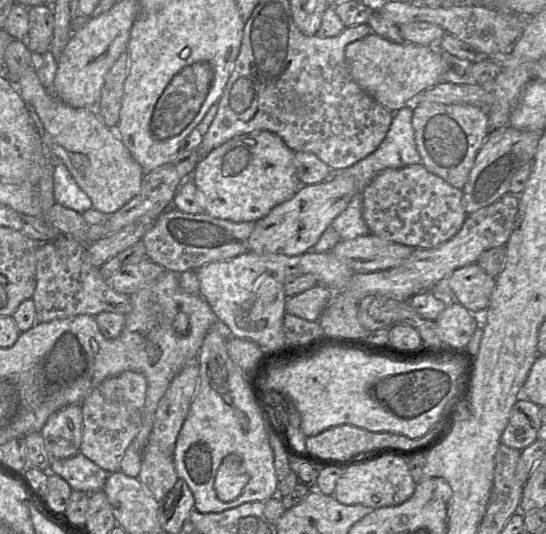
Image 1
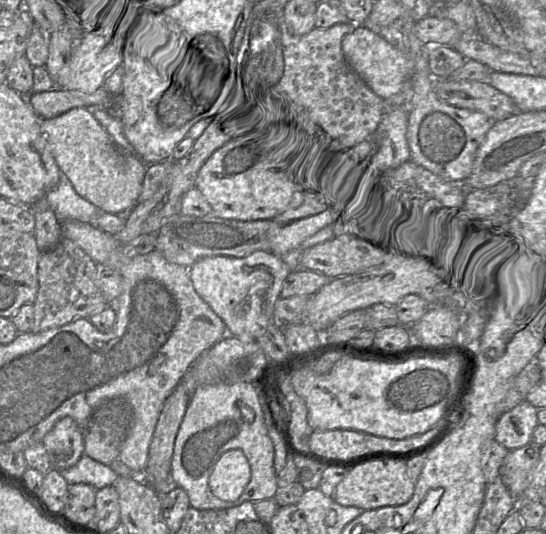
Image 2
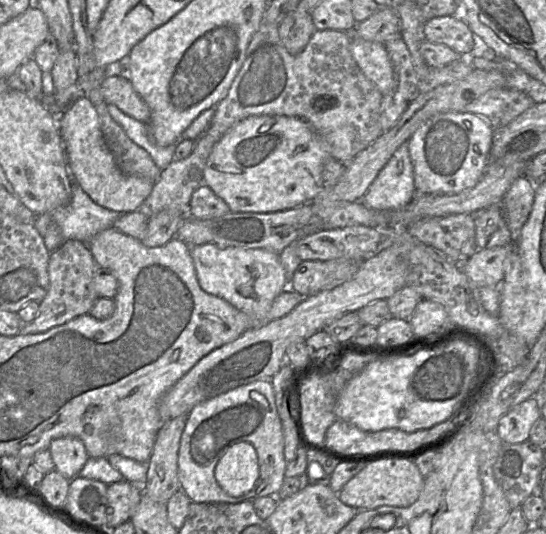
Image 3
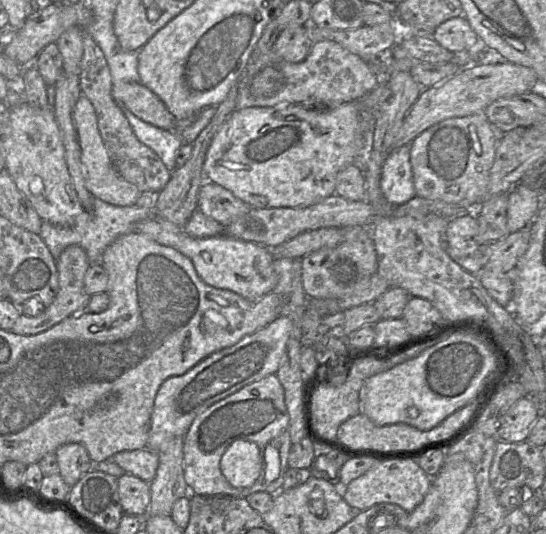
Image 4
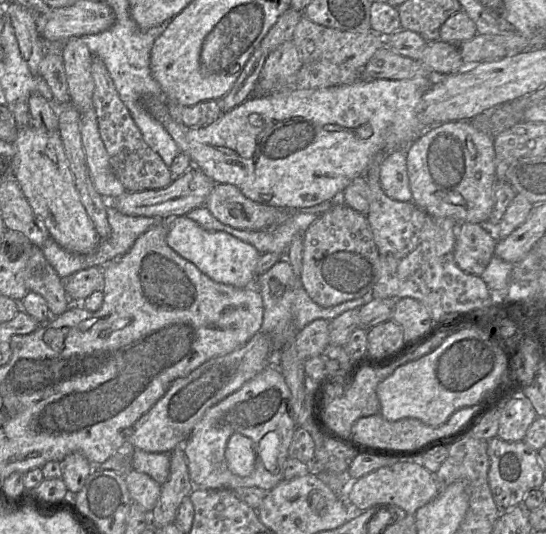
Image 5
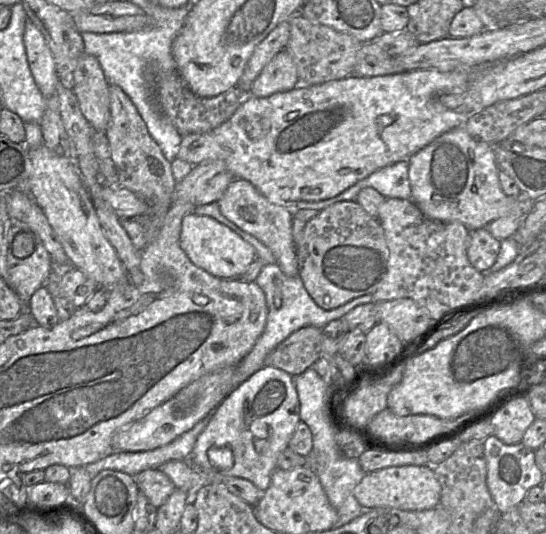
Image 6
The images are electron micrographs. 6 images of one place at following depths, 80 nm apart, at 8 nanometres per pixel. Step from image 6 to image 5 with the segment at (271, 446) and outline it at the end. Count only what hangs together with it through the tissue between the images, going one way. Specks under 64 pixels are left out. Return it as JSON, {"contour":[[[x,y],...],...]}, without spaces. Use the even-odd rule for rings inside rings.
{"contour":[[[269,365],[240,389],[225,397],[209,408],[194,426],[191,434],[182,445],[188,472],[194,488],[227,489],[234,491],[241,487],[256,487],[269,492],[283,480],[284,465],[288,458],[288,449],[297,428],[291,403],[291,392],[278,367]],[[233,434],[241,434],[252,440],[255,450],[255,467],[247,477],[239,477],[227,467],[225,449]]]}

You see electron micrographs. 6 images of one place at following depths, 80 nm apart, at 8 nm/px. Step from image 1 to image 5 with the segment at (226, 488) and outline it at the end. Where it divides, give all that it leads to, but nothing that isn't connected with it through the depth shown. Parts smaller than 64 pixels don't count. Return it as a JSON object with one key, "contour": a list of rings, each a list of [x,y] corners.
{"contour":[[[233,434],[225,449],[227,467],[239,477],[249,476],[255,467],[255,450],[252,440],[241,434]]]}

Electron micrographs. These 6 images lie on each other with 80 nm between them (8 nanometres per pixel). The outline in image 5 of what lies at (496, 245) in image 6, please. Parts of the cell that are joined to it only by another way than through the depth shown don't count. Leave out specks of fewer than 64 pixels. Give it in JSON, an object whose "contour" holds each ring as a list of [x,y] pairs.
{"contour":[[[459,223],[454,247],[456,264],[464,272],[480,276],[494,256],[498,239],[487,225]]]}

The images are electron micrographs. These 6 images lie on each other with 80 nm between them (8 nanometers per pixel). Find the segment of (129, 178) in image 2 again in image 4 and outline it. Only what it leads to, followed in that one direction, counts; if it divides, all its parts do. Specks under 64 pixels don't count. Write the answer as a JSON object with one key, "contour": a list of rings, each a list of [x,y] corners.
{"contour":[[[84,95],[77,100],[73,121],[80,145],[80,160],[88,191],[95,198],[114,206],[134,206],[144,194],[135,185],[124,180],[113,167],[98,129],[94,107]]]}

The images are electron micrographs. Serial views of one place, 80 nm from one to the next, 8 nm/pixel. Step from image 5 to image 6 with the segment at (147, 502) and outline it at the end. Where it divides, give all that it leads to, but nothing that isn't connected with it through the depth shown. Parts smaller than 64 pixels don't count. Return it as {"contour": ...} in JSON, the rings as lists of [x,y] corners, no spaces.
{"contour":[[[148,469],[133,477],[139,492],[156,508],[164,504],[176,488],[169,477],[159,469]]]}

